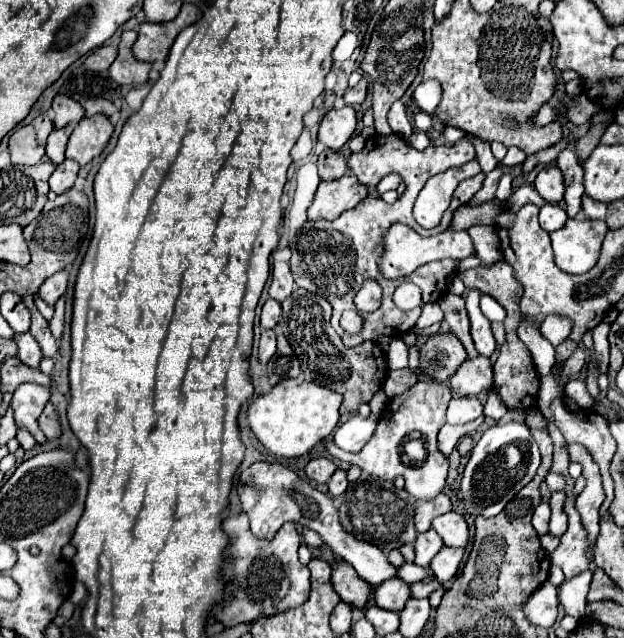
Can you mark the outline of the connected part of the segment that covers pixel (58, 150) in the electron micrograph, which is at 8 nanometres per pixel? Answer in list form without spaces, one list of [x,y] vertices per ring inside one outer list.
[[[75,123],[63,127],[63,129],[53,129],[49,139],[47,139],[47,157],[51,163],[59,163],[65,159],[65,145],[69,141],[69,135],[71,131],[75,129]]]

